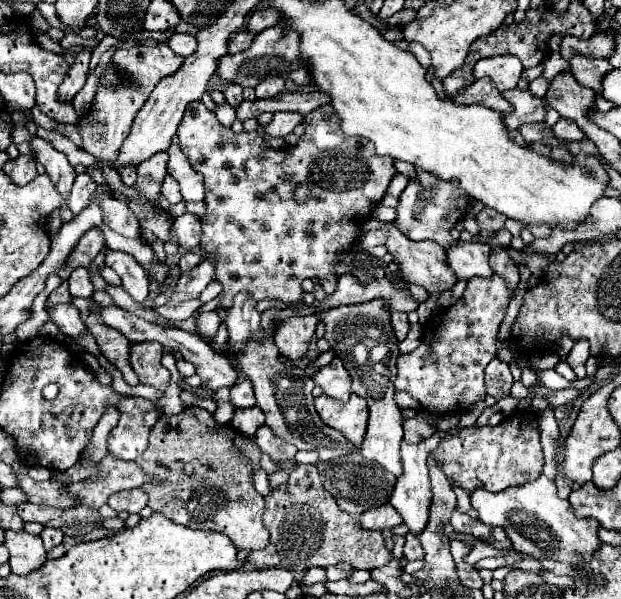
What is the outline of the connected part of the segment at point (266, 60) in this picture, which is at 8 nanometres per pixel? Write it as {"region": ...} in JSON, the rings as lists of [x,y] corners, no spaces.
{"region":[[[282,22],[260,32],[248,50],[232,54],[232,56],[230,54],[222,56],[218,62],[218,74],[222,80],[240,84],[244,88],[246,86],[254,88],[262,78],[274,76],[274,74],[278,74],[282,78],[290,78],[298,86],[312,84],[310,74],[306,74],[306,66],[302,66],[302,62],[298,62],[298,34],[282,34]]]}

